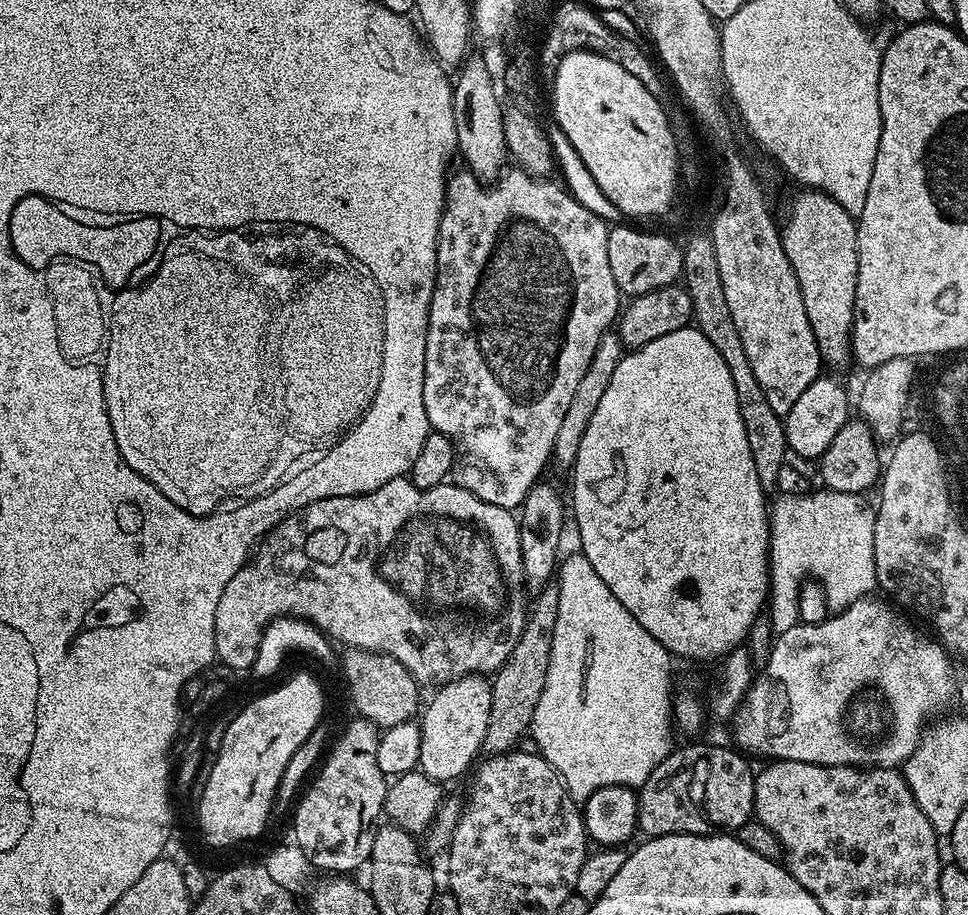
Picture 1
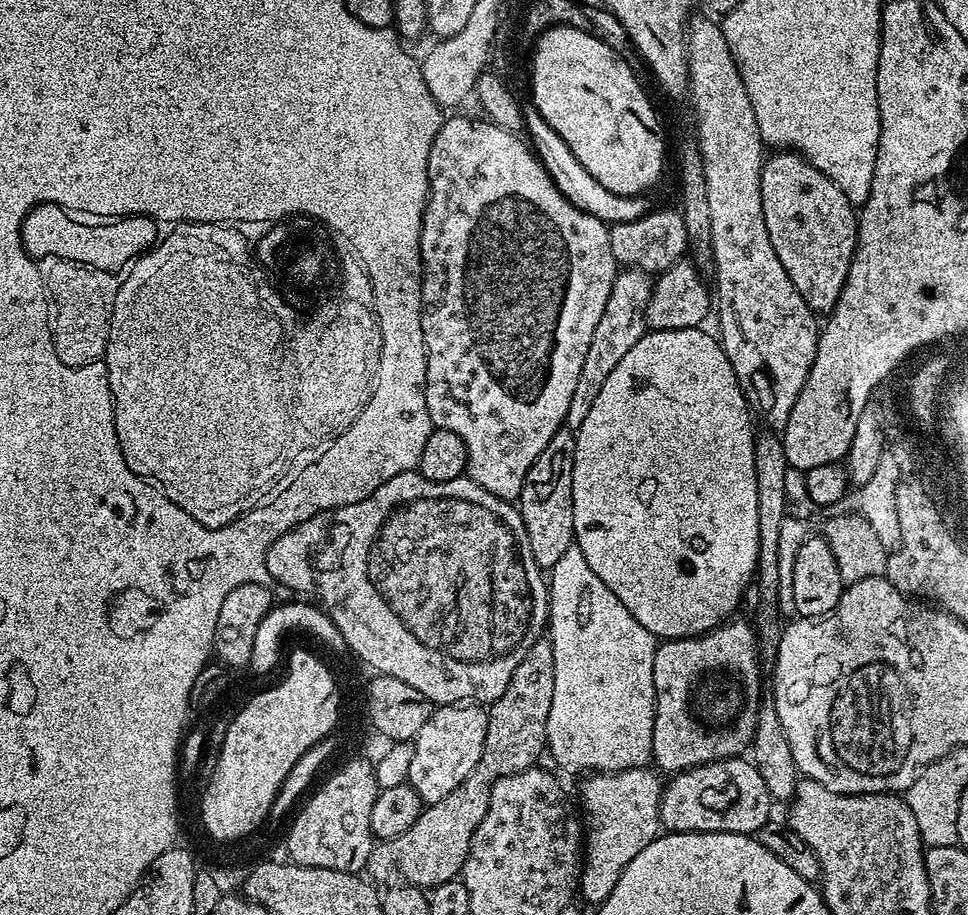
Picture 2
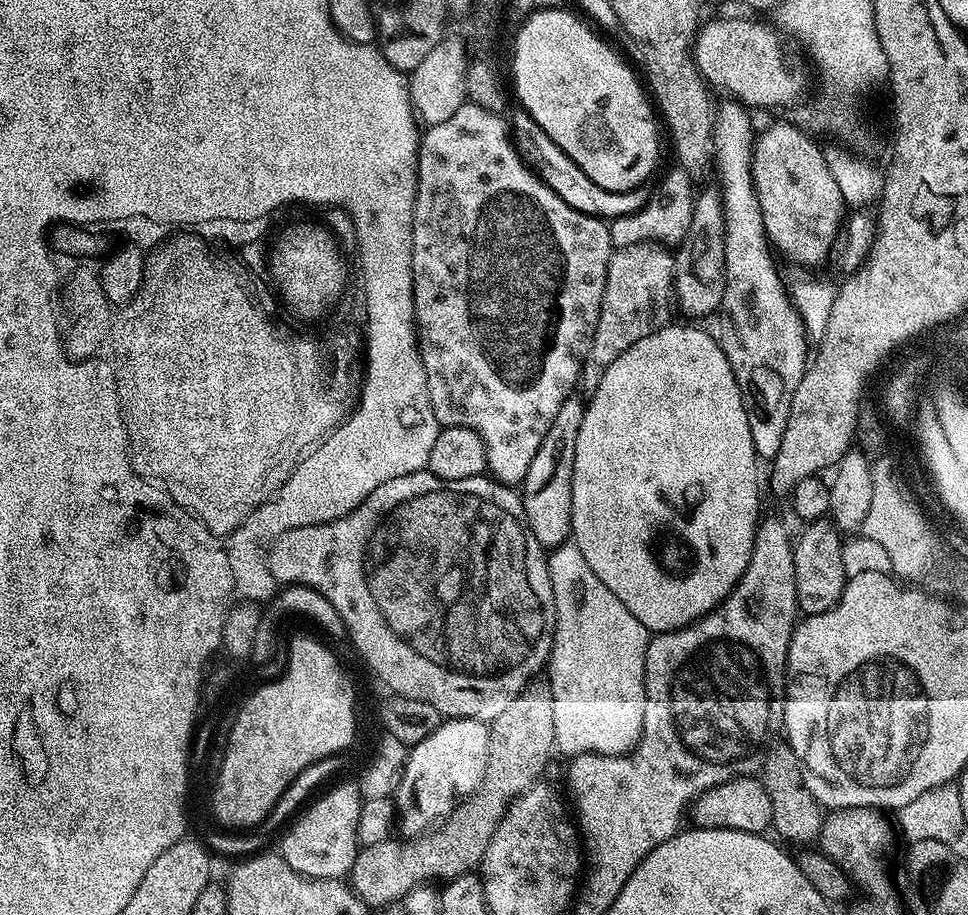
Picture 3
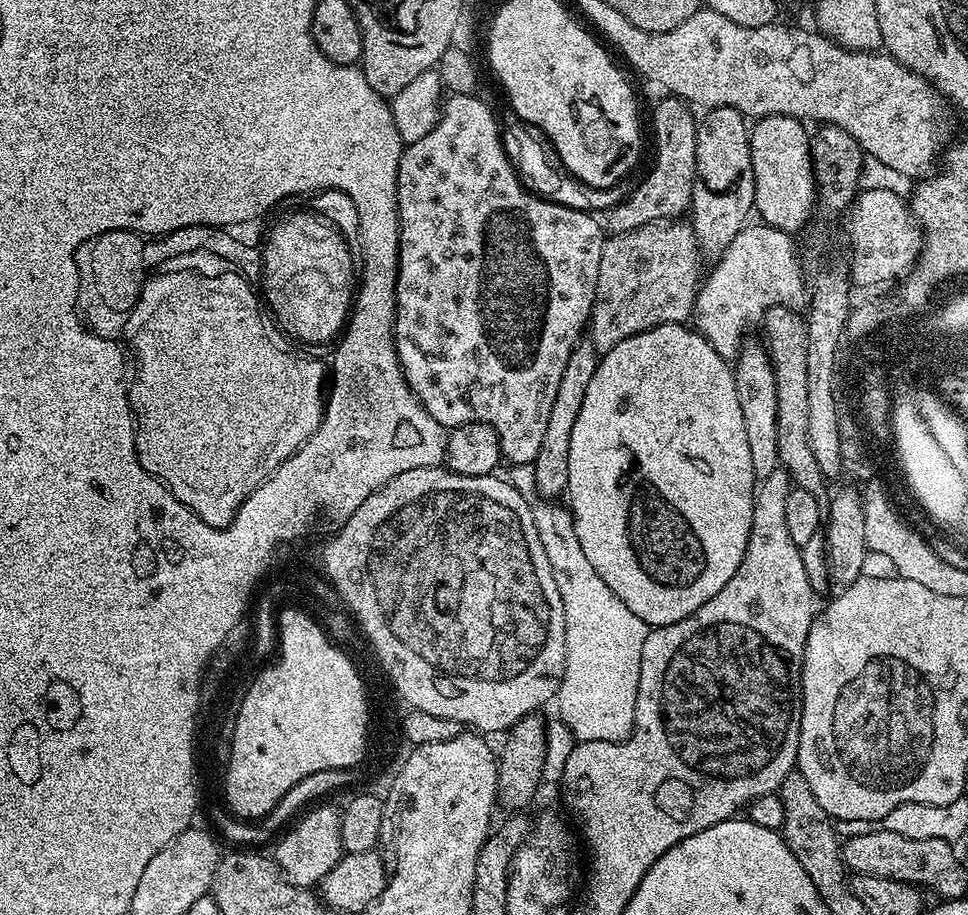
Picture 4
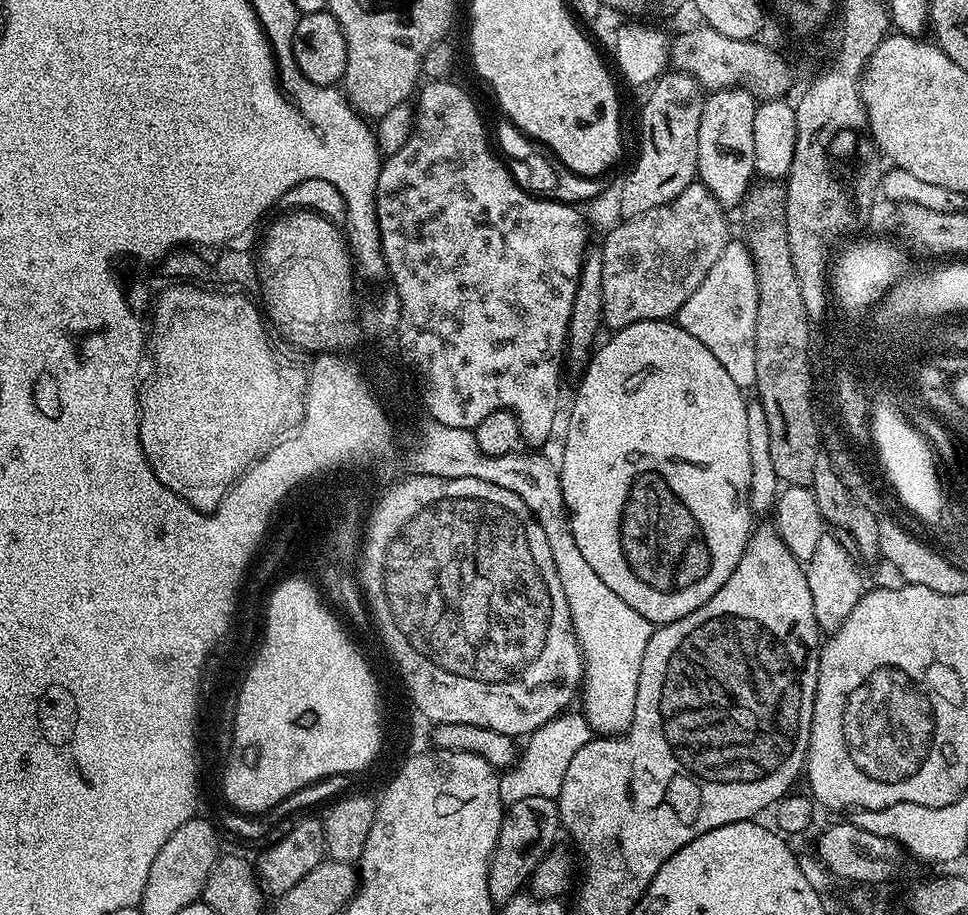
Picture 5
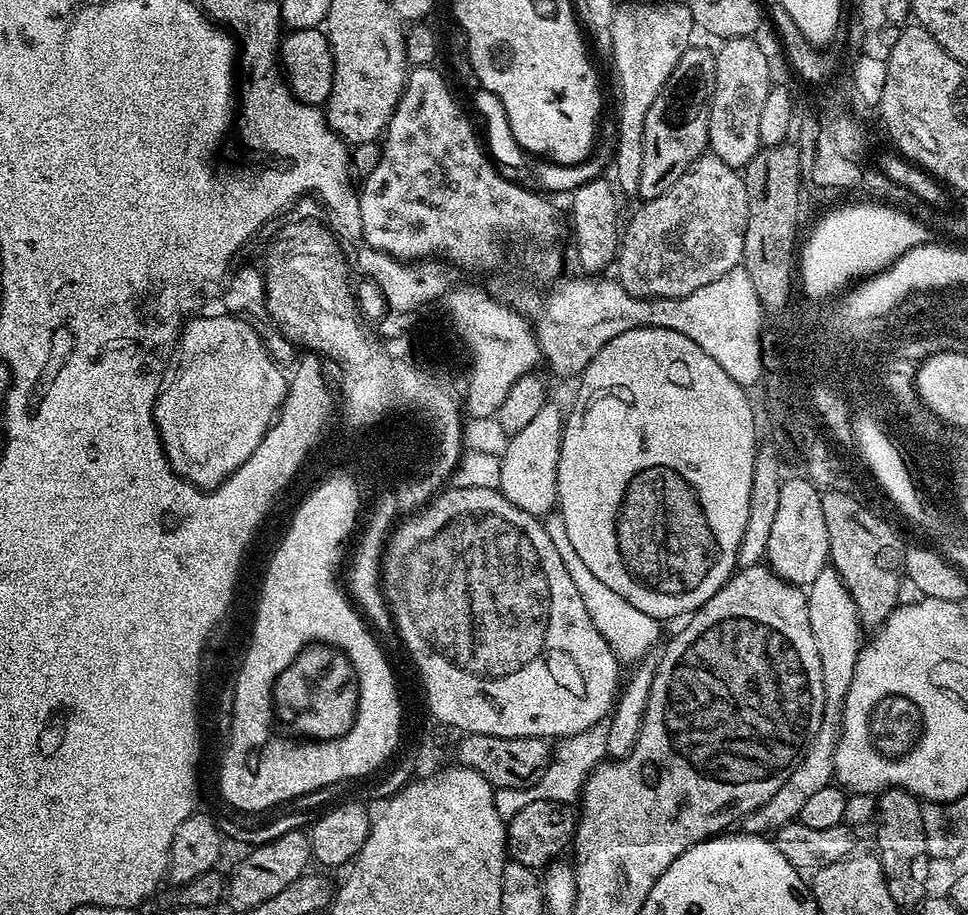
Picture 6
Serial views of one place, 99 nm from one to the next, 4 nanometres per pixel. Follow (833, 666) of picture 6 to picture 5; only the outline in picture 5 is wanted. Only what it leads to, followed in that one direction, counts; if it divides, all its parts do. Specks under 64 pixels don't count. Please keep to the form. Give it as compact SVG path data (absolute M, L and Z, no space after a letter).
M836 534L824 535L814 549L812 557L806 561L804 573L810 586L810 598L814 598L814 618L821 633L831 634L840 628L842 622L850 618L850 610L858 606L861 596L864 595L866 585L856 569L856 564L858 565L858 560L853 549Z

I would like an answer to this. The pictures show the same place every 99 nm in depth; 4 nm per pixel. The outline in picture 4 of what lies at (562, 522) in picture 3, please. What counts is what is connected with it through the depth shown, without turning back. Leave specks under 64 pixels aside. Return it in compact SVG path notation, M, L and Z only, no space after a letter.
M581 338L570 350L570 358L566 358L566 367L562 369L562 378L558 381L558 394L554 394L554 407L550 409L550 418L546 421L546 435L542 437L542 450L538 450L536 463L532 465L536 478L536 492L539 495L552 496L544 498L560 498L568 491L568 459L570 458L570 434L574 434L574 422L578 422L578 410L582 410L582 402L586 399L586 389L594 378L594 370L598 363L596 347L591 339Z

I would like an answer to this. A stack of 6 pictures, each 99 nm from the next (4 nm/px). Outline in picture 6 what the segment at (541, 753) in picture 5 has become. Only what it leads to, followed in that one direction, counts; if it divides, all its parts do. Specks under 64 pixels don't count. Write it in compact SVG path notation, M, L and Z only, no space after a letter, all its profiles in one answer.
M603 720L592 726L590 730L559 739L553 747L547 769L536 780L536 783L526 789L495 789L495 810L498 811L499 816L507 820L514 814L518 814L518 810L530 805L531 802L575 803L582 794L584 783L589 774L608 756L606 750L608 734L608 722Z

